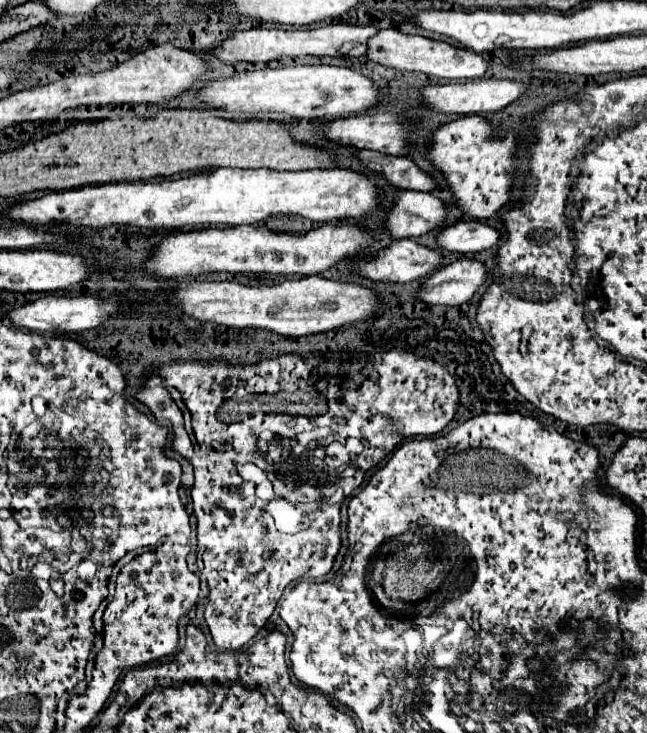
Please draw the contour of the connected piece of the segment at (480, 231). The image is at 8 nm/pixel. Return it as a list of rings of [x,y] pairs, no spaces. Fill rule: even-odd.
[[[456,222],[440,230],[436,236],[438,248],[446,252],[458,252],[458,254],[474,254],[486,248],[492,248],[498,244],[500,234],[480,222]]]

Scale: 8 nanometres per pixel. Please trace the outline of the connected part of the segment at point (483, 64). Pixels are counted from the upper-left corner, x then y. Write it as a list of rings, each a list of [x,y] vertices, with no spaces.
[[[396,28],[380,30],[378,34],[374,34],[368,40],[366,58],[400,72],[422,72],[434,78],[444,78],[444,80],[474,80],[474,78],[482,78],[488,70],[488,62],[472,50],[454,48],[448,42],[430,40],[424,36],[408,36],[398,32]]]

